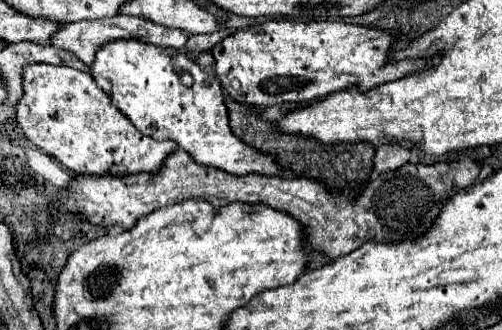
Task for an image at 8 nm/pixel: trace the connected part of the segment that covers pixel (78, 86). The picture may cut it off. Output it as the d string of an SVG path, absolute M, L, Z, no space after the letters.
M31 64L23 70L23 98L17 104L17 124L37 148L77 174L155 174L167 156L177 150L173 140L155 140L137 132L91 74L69 66Z

